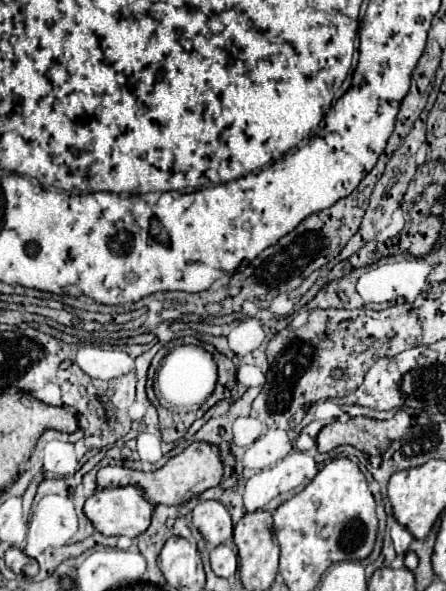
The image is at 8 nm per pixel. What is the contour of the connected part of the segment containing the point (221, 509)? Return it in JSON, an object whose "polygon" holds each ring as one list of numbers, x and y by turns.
{"polygon":[[202,500,192,510,192,524,200,530,210,546,232,540,232,520,224,504,216,500]]}

